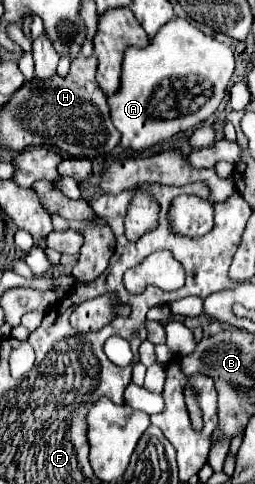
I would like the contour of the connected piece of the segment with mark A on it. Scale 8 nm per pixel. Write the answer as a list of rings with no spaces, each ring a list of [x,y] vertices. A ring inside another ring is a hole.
[[[175,17],[165,23],[165,27],[161,27],[155,37],[151,37],[151,43],[147,47],[129,47],[123,55],[121,67],[121,85],[113,95],[107,95],[111,121],[121,133],[119,145],[139,151],[169,141],[179,133],[193,131],[199,123],[203,123],[217,111],[233,75],[233,51],[225,43],[219,43],[217,39],[205,35],[185,19]]]

